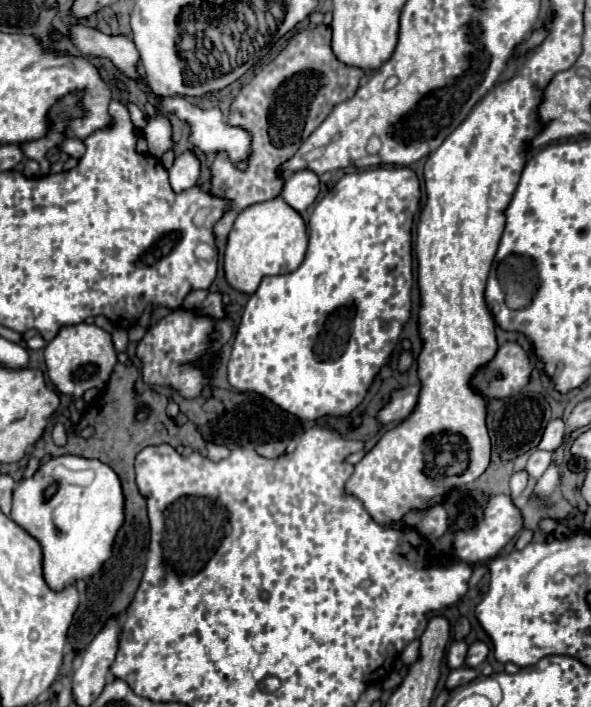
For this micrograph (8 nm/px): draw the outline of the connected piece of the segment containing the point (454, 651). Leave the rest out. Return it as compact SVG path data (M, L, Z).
M454 641L448 649L448 667L450 669L462 667L466 661L466 653L468 653L468 645L464 641Z

